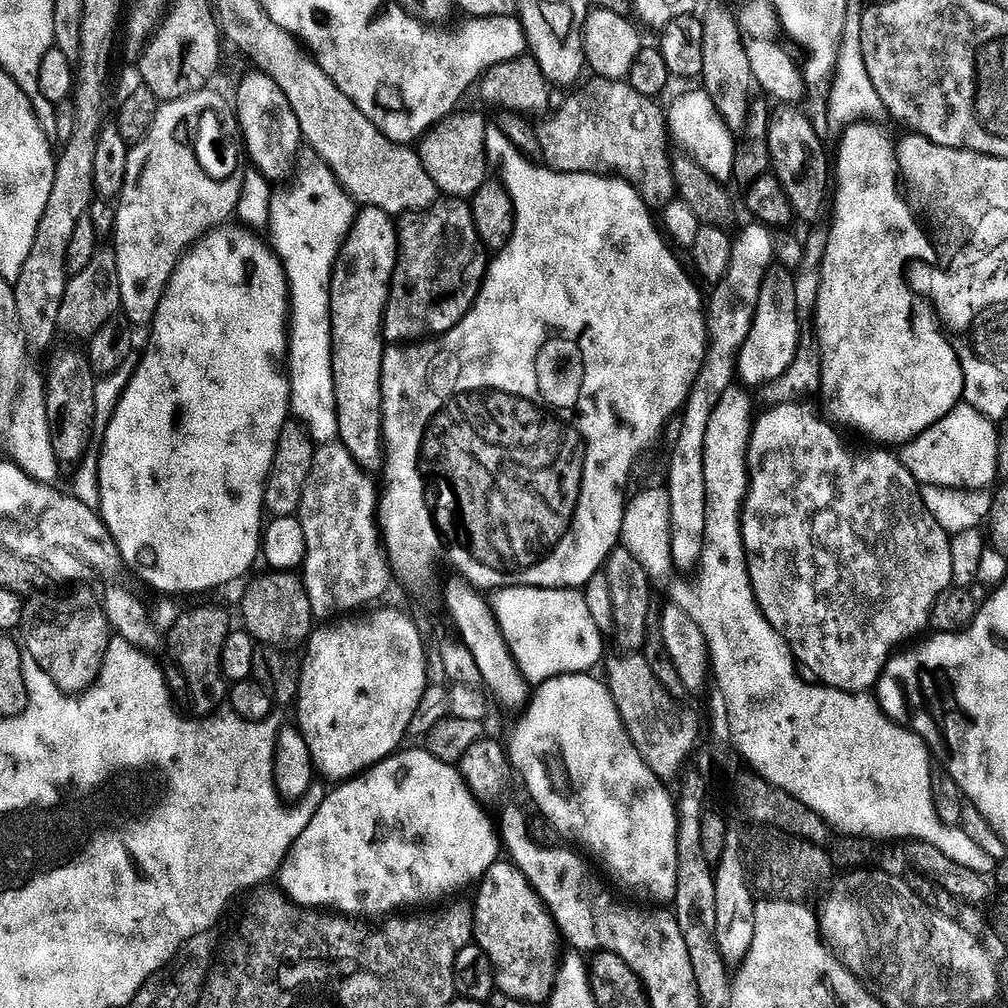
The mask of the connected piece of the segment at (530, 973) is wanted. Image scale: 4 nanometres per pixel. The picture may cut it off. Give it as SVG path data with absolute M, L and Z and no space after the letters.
M511 862L492 864L476 890L474 943L490 958L496 972L497 989L530 1006L547 1005L556 988L562 963L562 935L547 905Z

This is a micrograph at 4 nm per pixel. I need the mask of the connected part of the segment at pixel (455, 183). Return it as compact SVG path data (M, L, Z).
M455 112L425 133L418 146L420 161L439 193L453 199L468 200L488 179L485 154L487 126L488 122L480 116L470 122L468 115Z

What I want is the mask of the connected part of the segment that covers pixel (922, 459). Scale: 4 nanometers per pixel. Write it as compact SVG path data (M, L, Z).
M963 402L956 405L954 410L940 419L934 426L928 427L915 440L903 447L900 460L903 469L908 471L919 481L919 485L936 486L946 488L959 488L961 490L981 490L989 487L994 478L997 479L999 464L997 462L997 450L999 429L989 418L981 415L969 404Z

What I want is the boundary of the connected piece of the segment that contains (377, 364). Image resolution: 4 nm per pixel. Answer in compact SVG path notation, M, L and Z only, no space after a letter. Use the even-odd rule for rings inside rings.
M361 207L356 213L356 220L352 223L352 229L344 239L344 245L340 247L340 253L336 259L336 265L332 271L332 285L330 286L330 314L332 315L332 365L334 366L334 394L336 395L336 413L338 414L338 440L347 448L356 448L352 444L352 436L360 436L360 440L382 440L381 439L381 394L380 383L382 382L382 362L386 351L384 335L384 312L388 308L388 292L392 288L392 275L396 269L398 258L398 234L396 233L397 221L389 216L387 212L377 208Z

